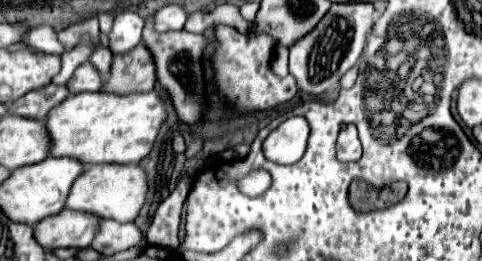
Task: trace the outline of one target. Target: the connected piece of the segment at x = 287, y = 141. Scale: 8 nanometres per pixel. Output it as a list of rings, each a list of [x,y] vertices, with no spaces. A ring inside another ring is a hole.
[[[291,117],[283,121],[271,135],[263,141],[263,153],[269,161],[291,165],[297,163],[307,147],[309,125],[303,117]]]

